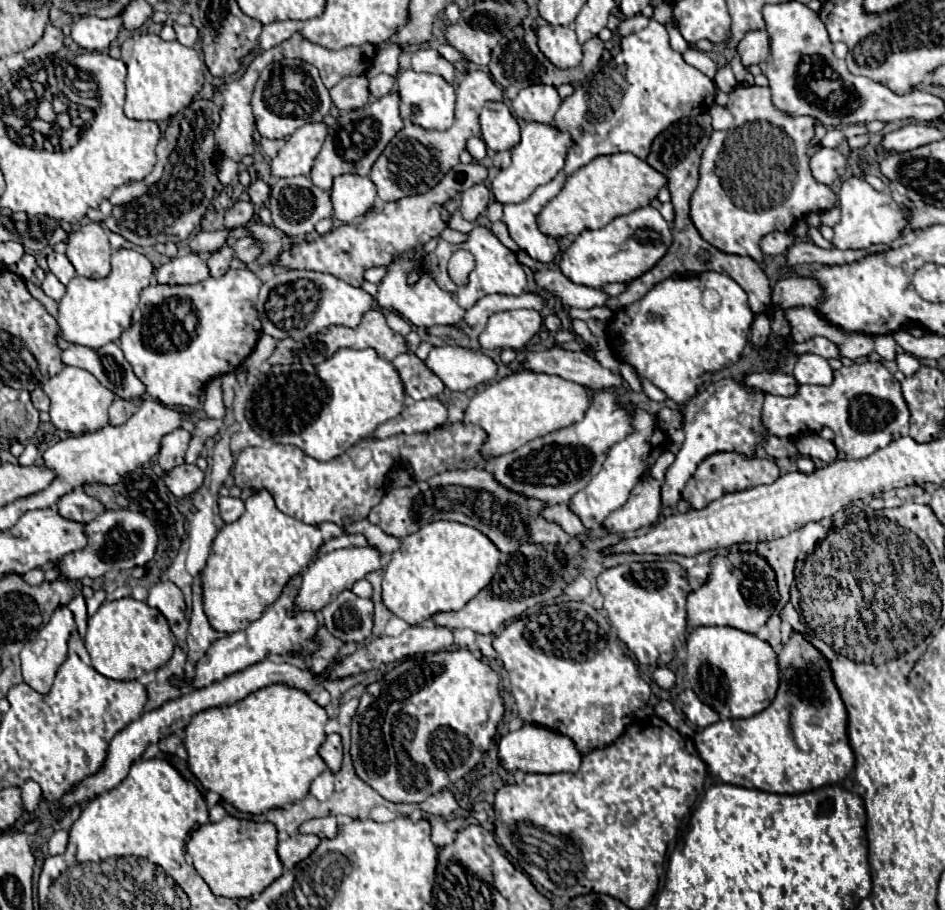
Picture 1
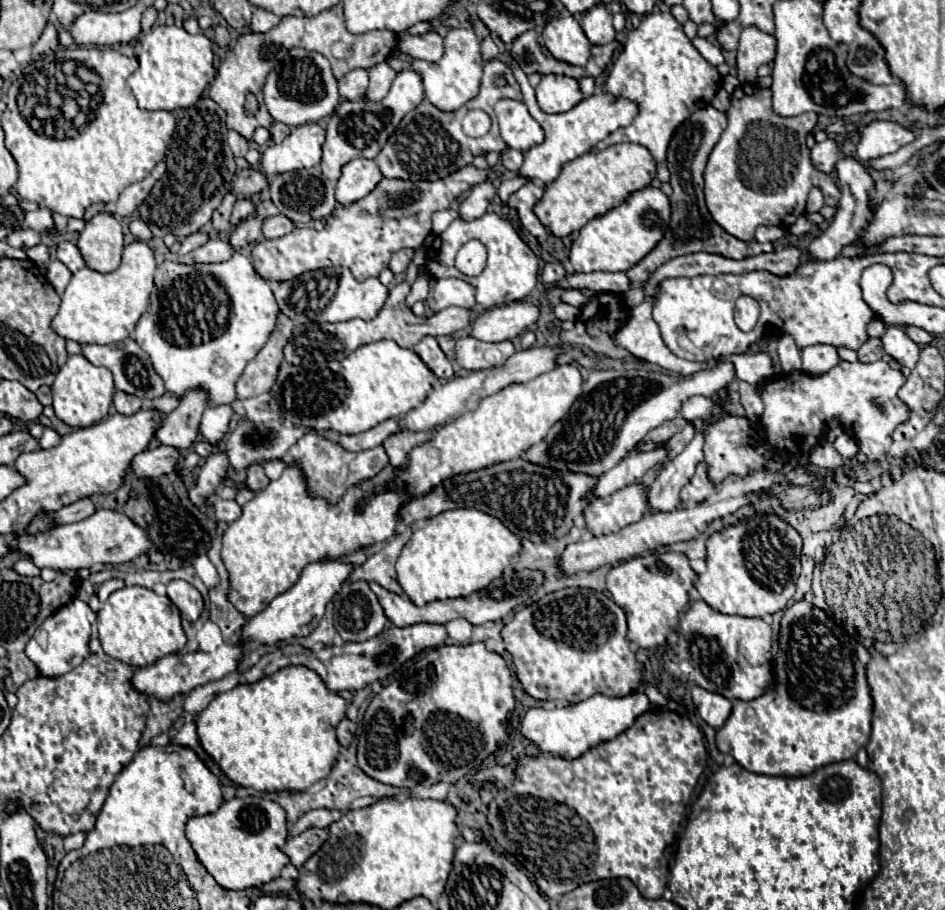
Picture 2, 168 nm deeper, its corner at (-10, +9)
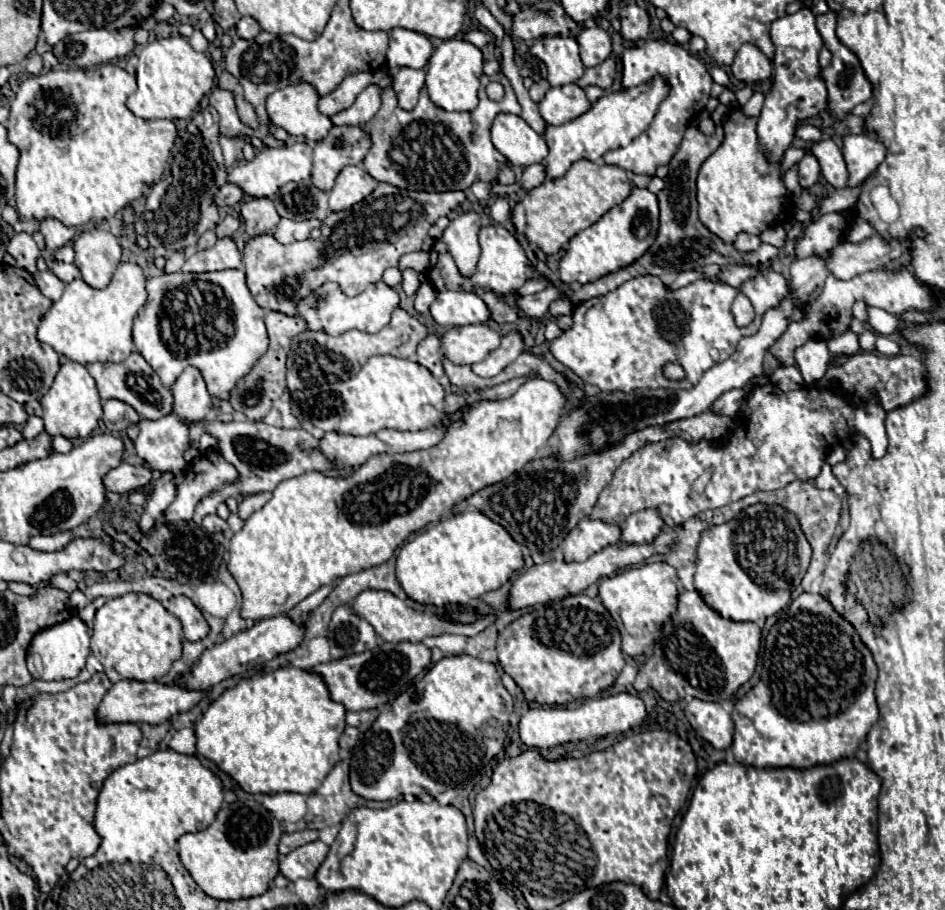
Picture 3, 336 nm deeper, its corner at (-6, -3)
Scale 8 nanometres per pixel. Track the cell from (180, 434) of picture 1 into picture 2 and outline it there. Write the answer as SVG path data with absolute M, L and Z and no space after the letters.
M188 391L180 397L180 405L164 415L162 427L156 431L156 439L162 445L172 445L176 449L188 449L198 437L198 427L202 413L206 409L208 395L204 391Z

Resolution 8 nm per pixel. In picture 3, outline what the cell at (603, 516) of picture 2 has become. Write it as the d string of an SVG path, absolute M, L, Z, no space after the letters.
M582 519L560 543L560 551L564 559L568 561L584 561L596 551L616 545L620 539L620 527L604 523L604 521L594 521L594 519Z

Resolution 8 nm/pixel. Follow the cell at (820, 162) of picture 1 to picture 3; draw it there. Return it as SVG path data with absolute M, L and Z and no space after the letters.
M806 153L798 165L798 177L800 177L800 185L806 189L806 187L812 187L818 177L820 177L820 165L816 161L814 155Z

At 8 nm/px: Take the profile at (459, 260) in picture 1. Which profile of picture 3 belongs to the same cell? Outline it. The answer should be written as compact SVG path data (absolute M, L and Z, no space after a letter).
M474 211L458 215L446 231L442 233L442 239L454 257L458 269L462 275L472 275L480 257L480 245L478 245L478 231L480 231L480 215Z

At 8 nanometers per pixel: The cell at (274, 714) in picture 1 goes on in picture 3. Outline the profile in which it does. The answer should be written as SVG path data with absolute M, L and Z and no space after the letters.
M280 667L274 671L260 671L254 677L240 679L238 685L226 689L208 711L196 721L198 753L212 759L222 771L240 783L248 793L280 793L294 791L302 795L314 793L328 771L340 761L338 739L346 727L346 709L330 699L324 679L316 673L296 667Z

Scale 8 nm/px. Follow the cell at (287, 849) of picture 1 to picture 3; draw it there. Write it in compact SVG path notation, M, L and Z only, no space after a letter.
M320 839L306 843L294 851L290 851L288 855L280 857L280 873L290 879L296 881L300 877L314 877L320 863L326 859L328 855L328 845L324 845Z

